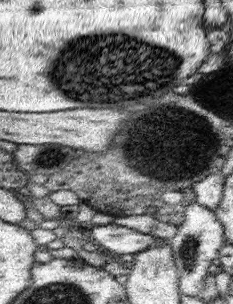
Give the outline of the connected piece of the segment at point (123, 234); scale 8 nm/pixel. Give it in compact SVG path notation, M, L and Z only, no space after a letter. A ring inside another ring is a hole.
M115 223L97 225L90 231L89 236L95 238L110 256L115 257L122 254L137 254L157 243L169 243L169 240L158 238L156 232L144 234Z

